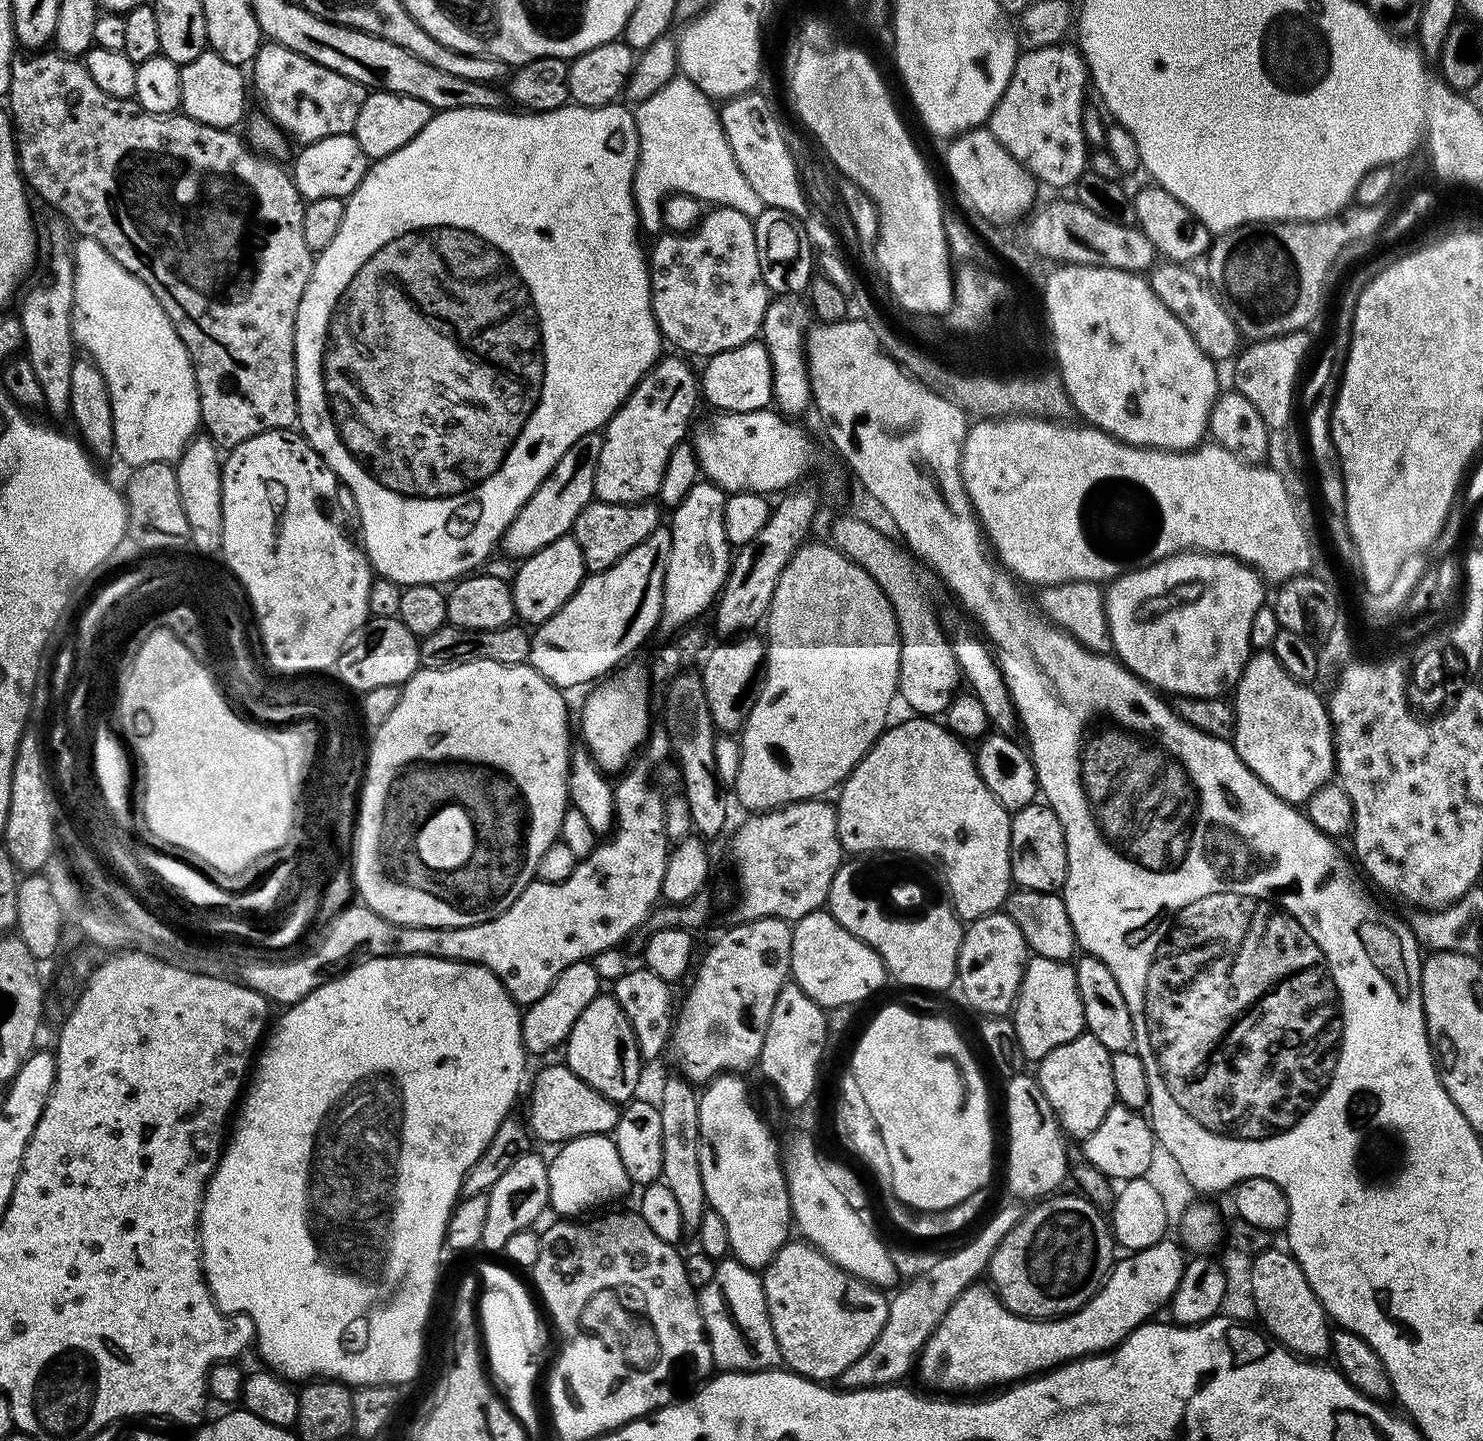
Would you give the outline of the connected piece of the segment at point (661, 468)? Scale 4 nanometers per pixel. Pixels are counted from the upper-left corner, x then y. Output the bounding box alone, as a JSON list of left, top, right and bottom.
[594,355,698,504]

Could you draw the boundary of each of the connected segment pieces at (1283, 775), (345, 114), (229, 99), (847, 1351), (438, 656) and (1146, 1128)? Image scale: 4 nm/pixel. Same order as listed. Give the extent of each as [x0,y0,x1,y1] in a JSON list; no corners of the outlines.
[[1231,650,1336,805],[250,43,370,146],[179,50,250,129],[762,1238,889,1382],[419,622,530,670],[1082,1102,1158,1182]]

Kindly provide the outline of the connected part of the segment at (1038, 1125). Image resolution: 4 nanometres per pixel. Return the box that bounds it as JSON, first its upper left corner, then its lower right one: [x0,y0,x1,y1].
[1008,1075,1070,1200]

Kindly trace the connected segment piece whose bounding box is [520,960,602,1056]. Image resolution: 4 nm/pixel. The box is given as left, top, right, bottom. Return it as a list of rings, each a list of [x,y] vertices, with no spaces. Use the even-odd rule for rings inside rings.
[[[591,960],[566,966],[566,970],[558,974],[554,986],[550,986],[550,990],[546,990],[542,998],[523,1009],[520,1021],[525,1053],[532,1055],[533,1052],[536,1056],[544,1056],[547,1052],[554,1051],[559,1044],[561,1047],[567,1041],[570,1030],[574,1030],[574,1022],[578,1022],[582,1010],[586,1010],[586,1006],[590,1006],[590,1002],[594,1002],[594,998],[601,995],[601,992],[602,982]]]

